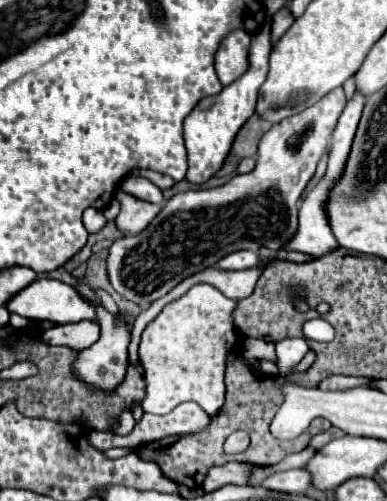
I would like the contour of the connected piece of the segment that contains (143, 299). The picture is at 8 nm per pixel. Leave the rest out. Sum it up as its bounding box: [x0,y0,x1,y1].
[108,86,344,308]

